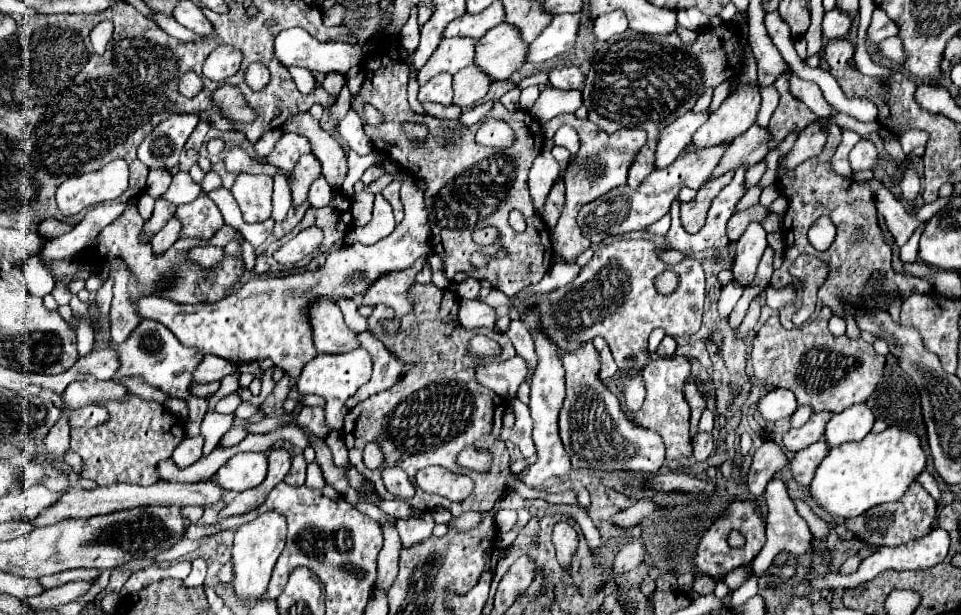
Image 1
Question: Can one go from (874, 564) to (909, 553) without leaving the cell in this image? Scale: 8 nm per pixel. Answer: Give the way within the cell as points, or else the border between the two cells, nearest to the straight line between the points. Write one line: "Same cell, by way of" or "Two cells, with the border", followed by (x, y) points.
Same cell, by way of (893, 562)

